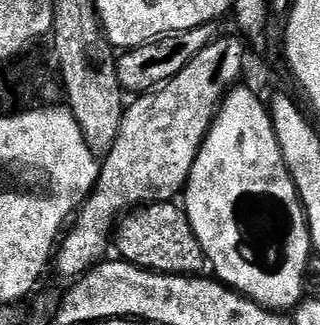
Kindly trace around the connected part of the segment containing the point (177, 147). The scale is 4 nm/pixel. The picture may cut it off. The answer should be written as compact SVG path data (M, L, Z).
M231 35L225 40L224 37L218 38L210 46L206 46L206 50L202 50L202 54L198 54L198 58L194 58L194 62L190 62L190 66L186 66L186 70L179 72L173 80L169 80L167 84L151 92L137 95L133 99L136 101L133 104L131 101L125 107L118 138L112 149L103 157L98 182L91 196L80 205L75 213L74 223L59 241L58 251L54 256L54 268L65 276L65 281L71 282L76 277L84 275L109 255L117 223L129 210L156 201L172 202L183 193L190 170L198 158L200 147L206 138L208 127L212 125L220 103L233 88L241 83L246 72L246 67L244 68L245 41L239 35Z

